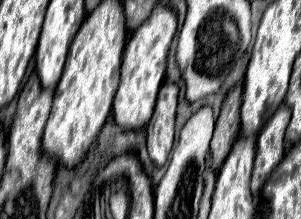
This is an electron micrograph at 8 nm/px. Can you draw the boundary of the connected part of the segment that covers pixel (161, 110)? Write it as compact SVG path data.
M164 82L152 120L148 122L146 134L148 134L148 152L152 162L160 168L166 164L172 146L174 146L174 116L176 116L176 102L178 102L178 86L172 82Z

